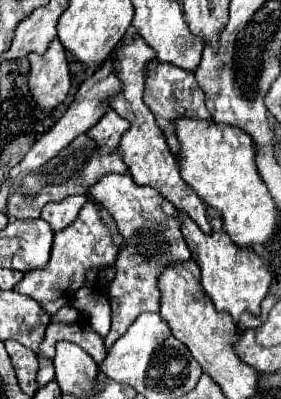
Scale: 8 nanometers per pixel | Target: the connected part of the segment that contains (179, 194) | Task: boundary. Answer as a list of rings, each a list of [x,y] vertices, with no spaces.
[[[136,38],[136,42],[132,40],[128,44],[122,40],[120,48],[116,50],[116,74],[124,82],[124,90],[112,100],[112,108],[122,118],[128,118],[132,122],[128,134],[122,136],[118,148],[120,148],[120,154],[124,156],[124,162],[128,164],[130,174],[132,174],[136,184],[152,186],[168,202],[172,202],[180,212],[186,212],[200,226],[202,232],[212,234],[212,226],[210,226],[206,204],[182,180],[178,162],[172,156],[172,152],[168,150],[168,144],[164,142],[164,134],[160,134],[160,128],[156,126],[156,122],[152,118],[152,112],[148,110],[148,106],[144,104],[144,98],[142,98],[144,96],[144,70],[146,70],[146,64],[150,64],[154,58],[156,58],[154,50],[142,38]]]

